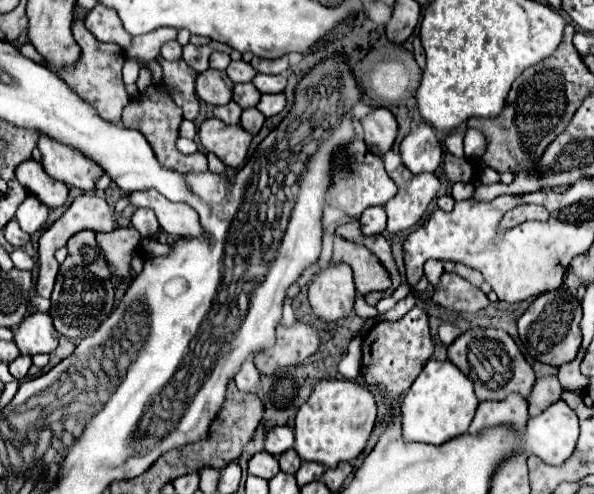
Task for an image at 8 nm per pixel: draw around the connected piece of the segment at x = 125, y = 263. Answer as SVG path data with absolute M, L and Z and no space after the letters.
M121 228L109 234L97 234L99 246L105 252L109 268L119 278L131 276L131 256L139 252L139 232L135 228Z

